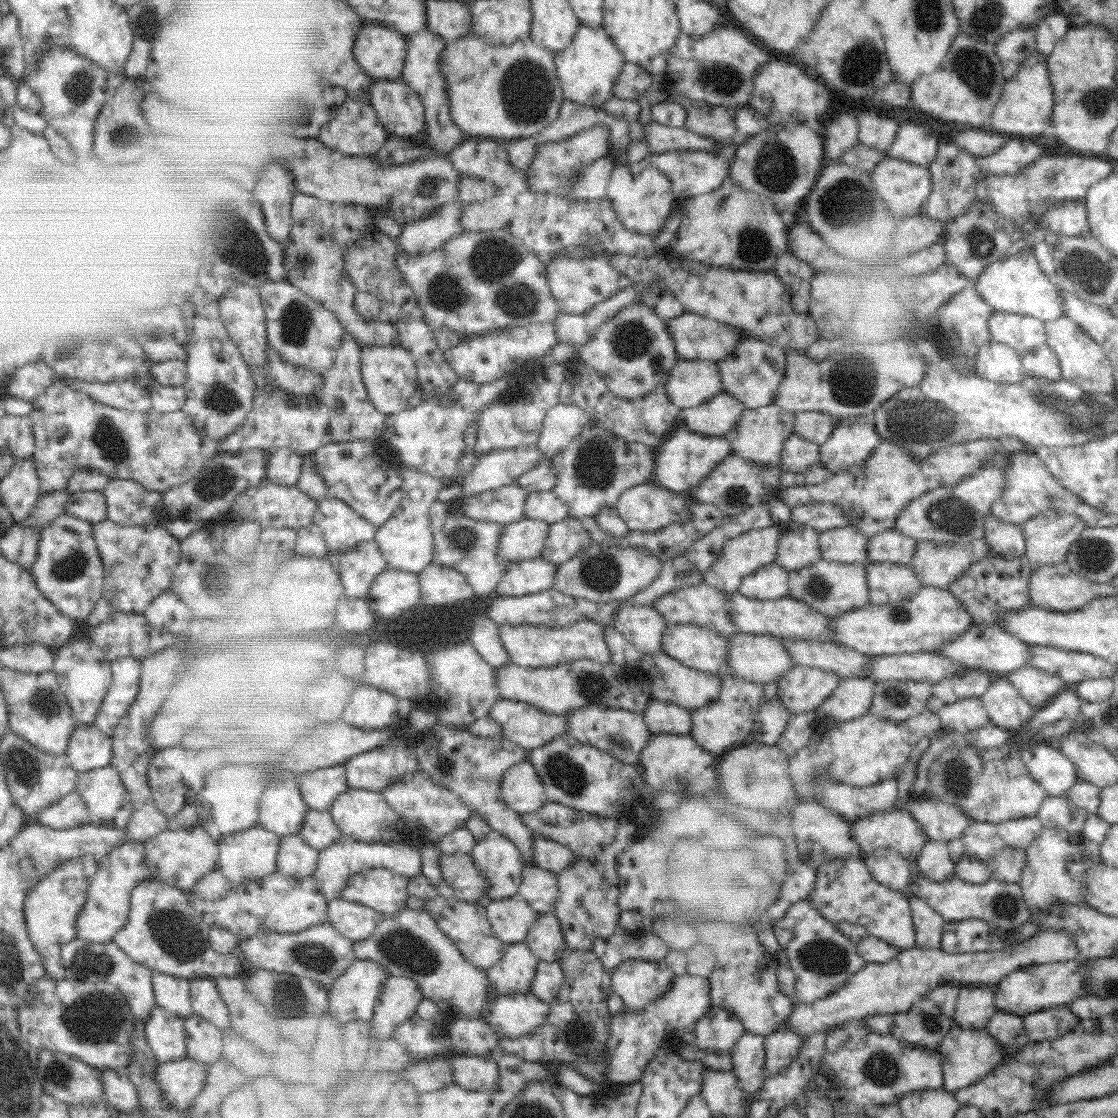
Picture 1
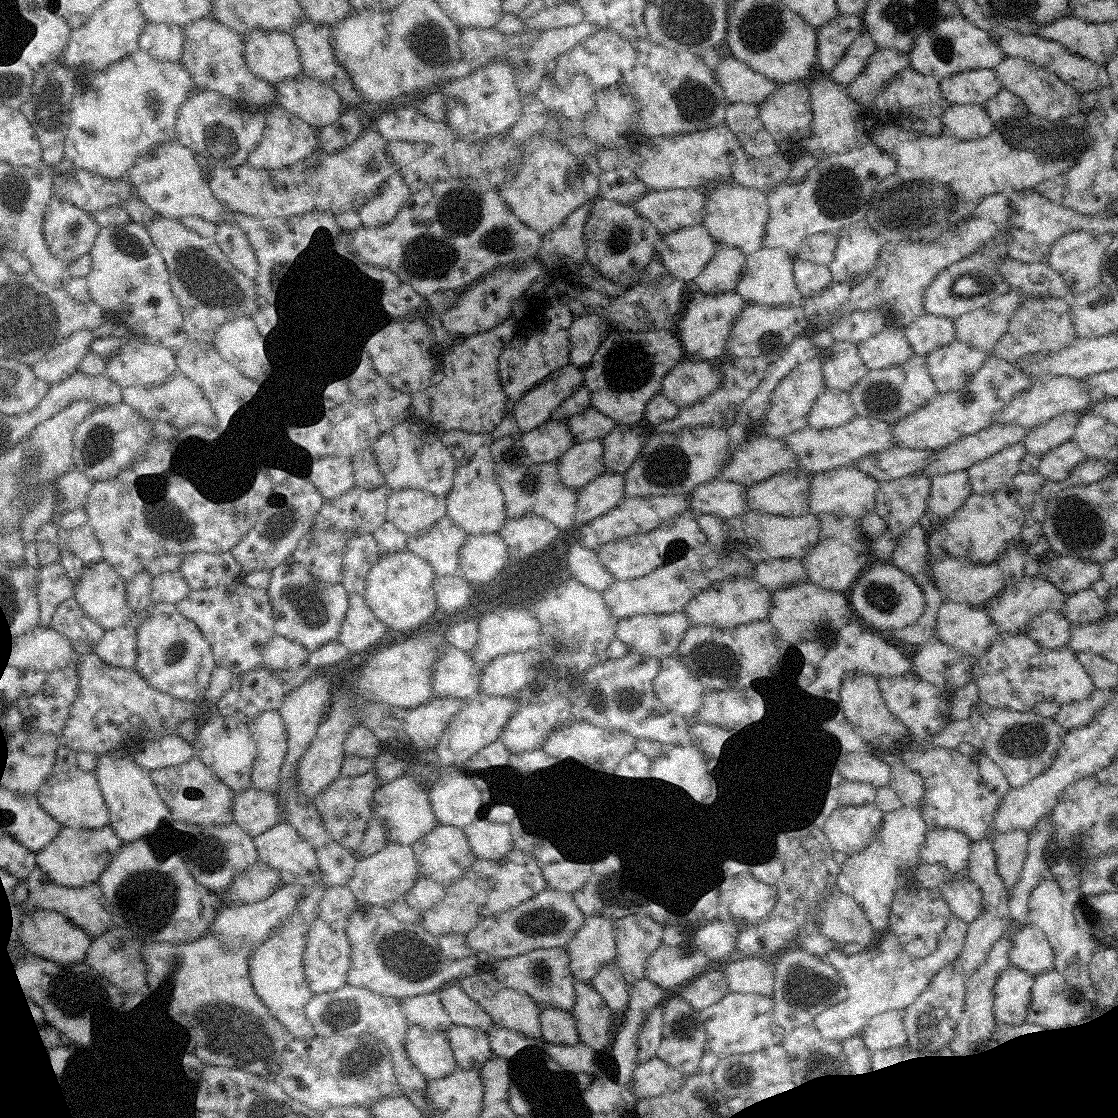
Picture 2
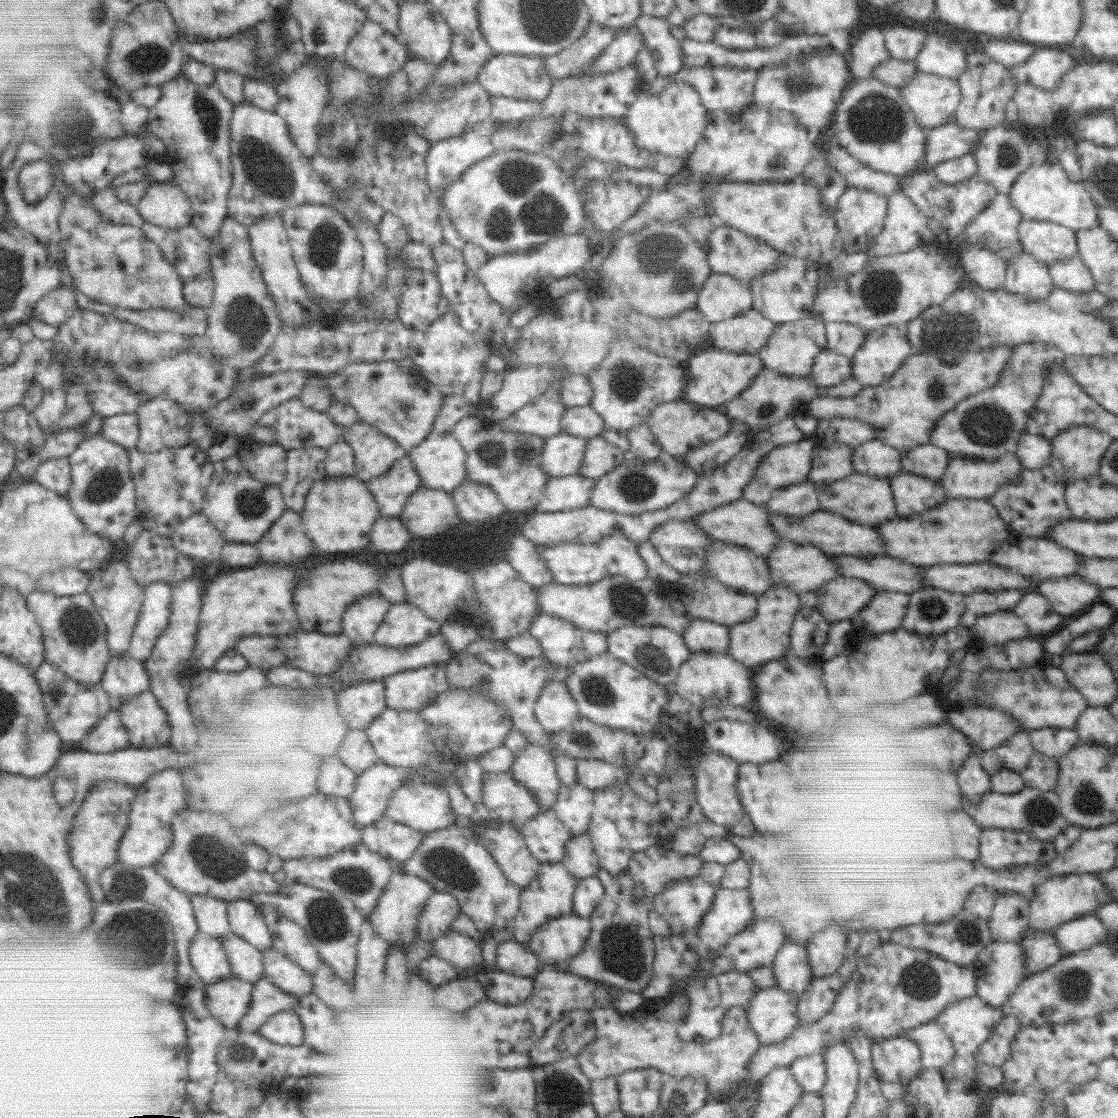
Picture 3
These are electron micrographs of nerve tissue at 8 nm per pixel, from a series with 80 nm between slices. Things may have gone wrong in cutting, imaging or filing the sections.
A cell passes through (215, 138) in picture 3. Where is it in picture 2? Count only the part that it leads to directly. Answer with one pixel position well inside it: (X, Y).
(131, 277)

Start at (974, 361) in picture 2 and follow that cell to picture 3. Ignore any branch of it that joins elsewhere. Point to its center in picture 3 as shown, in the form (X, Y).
(914, 496)

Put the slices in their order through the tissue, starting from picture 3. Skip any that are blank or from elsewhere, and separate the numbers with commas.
3, 1, 2

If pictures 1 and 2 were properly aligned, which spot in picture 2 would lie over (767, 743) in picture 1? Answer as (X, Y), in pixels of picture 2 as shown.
(889, 559)

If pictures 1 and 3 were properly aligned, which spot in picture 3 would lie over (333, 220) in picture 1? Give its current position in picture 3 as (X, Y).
(357, 142)

